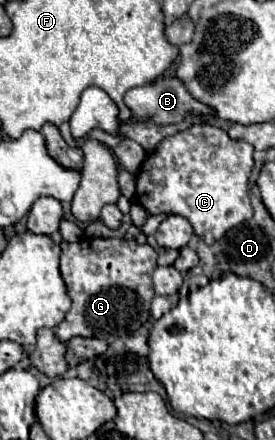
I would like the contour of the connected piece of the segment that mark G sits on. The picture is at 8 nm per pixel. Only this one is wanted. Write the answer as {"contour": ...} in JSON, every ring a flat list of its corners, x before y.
{"contour":[[82,237,76,243,62,241,60,273,72,297,72,309,58,325,58,339,68,343,72,337,100,337,110,335,128,337,140,329,150,317,150,303,154,299,152,271,158,267,156,251,134,239,96,239]]}

